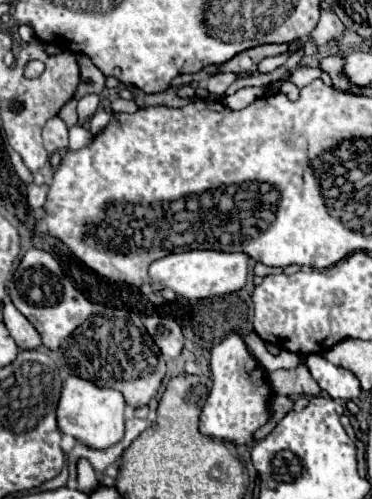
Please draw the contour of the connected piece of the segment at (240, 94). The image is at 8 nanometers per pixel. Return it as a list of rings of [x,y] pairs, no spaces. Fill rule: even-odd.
[[[244,87],[244,89],[236,91],[234,95],[226,97],[226,103],[228,103],[228,107],[232,107],[232,109],[244,109],[246,105],[250,105],[252,101],[256,101],[256,99],[262,97],[262,95],[264,95],[262,87]]]

